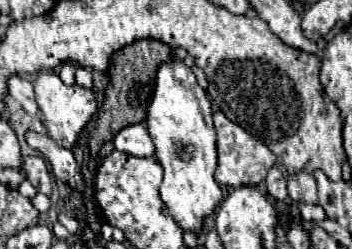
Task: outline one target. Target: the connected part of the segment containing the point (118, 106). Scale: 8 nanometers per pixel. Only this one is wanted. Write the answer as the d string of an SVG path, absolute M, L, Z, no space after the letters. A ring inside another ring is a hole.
M140 39L122 47L120 51L116 51L112 55L110 67L108 67L110 83L104 91L104 103L98 111L98 119L96 119L96 125L94 125L94 129L90 133L90 141L88 141L92 157L97 157L103 144L106 141L112 141L112 137L122 127L140 123L146 117L146 109L148 109L150 97L152 97L152 91L154 91L156 67L168 61L168 53L169 61L171 61L171 48L168 45L155 39ZM146 61L148 61L148 65L146 65Z

